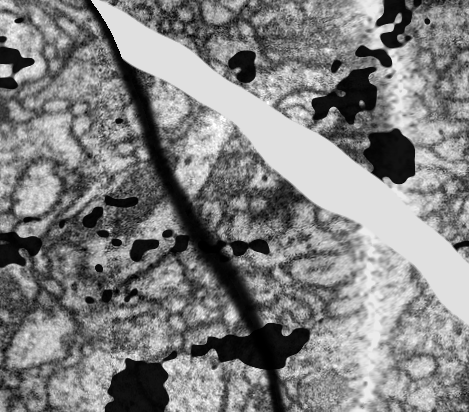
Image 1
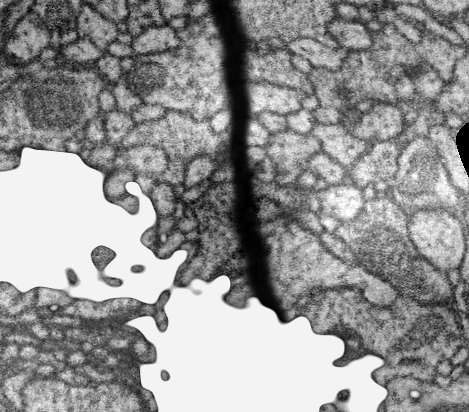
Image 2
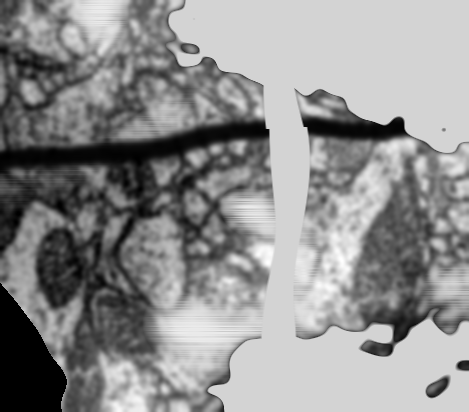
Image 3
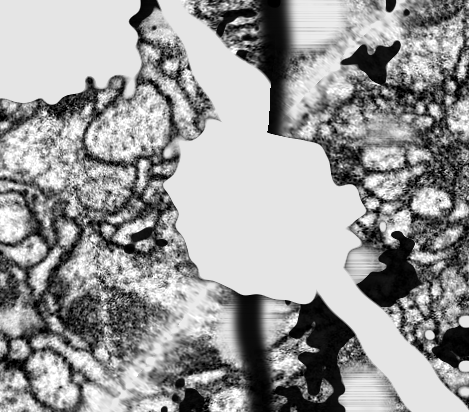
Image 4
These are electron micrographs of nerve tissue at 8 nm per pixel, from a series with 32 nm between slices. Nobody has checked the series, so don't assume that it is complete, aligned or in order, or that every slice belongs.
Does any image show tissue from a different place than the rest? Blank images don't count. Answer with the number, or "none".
2

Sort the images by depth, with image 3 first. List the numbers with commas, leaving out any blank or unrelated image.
3, 4, 1

